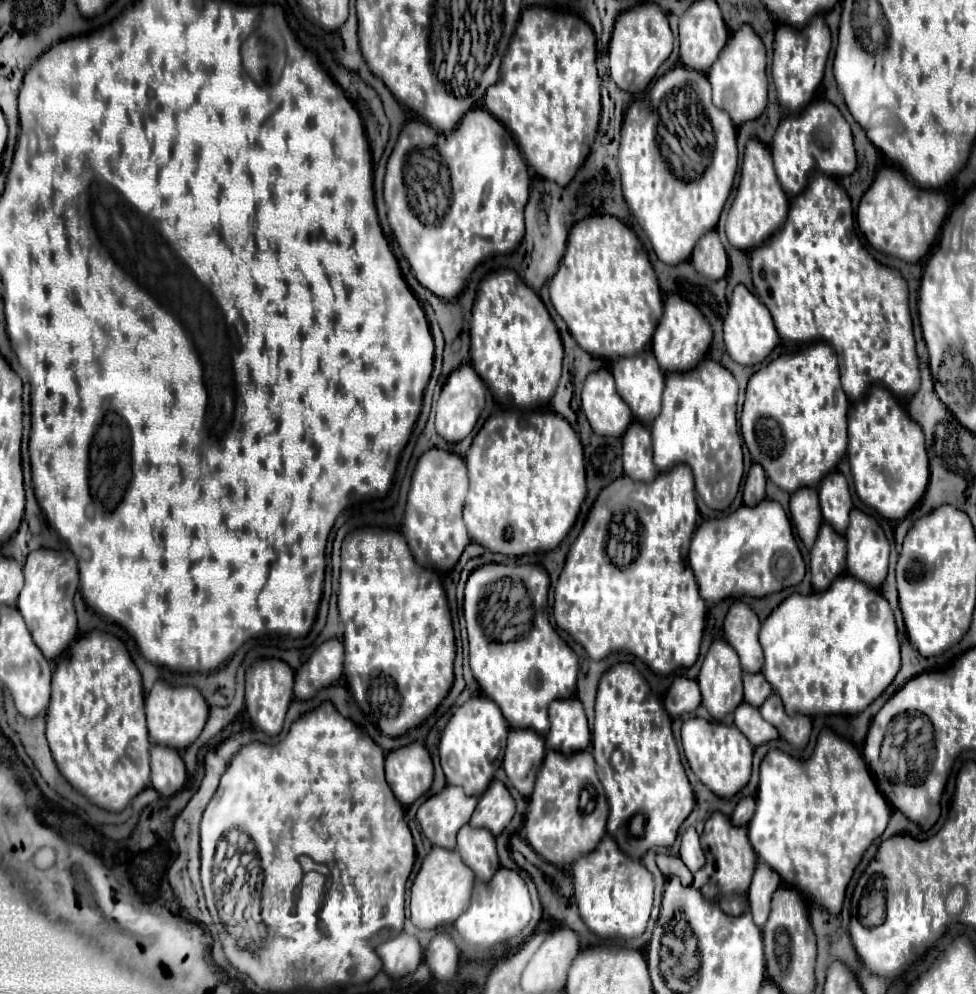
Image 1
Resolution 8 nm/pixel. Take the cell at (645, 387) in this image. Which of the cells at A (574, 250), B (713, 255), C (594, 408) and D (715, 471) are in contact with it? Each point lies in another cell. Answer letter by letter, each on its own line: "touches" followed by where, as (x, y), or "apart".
A: touches (629, 356)
B: apart
C: touches (620, 394)
D: touches (661, 400)

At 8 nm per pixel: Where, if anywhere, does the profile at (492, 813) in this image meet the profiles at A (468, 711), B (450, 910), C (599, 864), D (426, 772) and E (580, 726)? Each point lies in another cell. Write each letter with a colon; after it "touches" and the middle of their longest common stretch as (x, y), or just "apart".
A: touches (486, 788)
B: apart
C: apart
D: apart
E: apart

